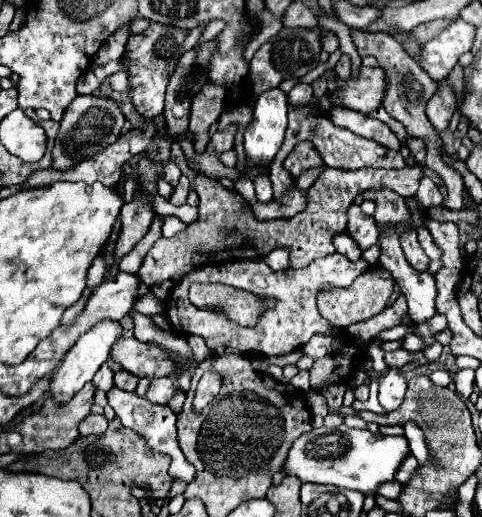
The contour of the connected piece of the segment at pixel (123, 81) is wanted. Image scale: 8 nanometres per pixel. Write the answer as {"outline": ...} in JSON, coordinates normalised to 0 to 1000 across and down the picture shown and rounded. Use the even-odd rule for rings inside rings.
{"outline":[[[253,110],[249,137],[237,139],[237,147],[232,147],[232,170],[241,170],[241,178],[266,178],[268,174],[268,147],[261,135],[263,122],[257,116],[259,112]]]}

